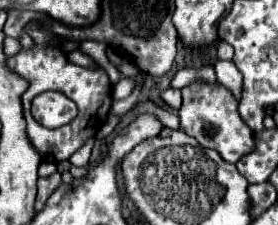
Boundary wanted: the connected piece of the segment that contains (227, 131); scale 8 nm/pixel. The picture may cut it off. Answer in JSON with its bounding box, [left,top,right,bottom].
[178,83,254,163]

